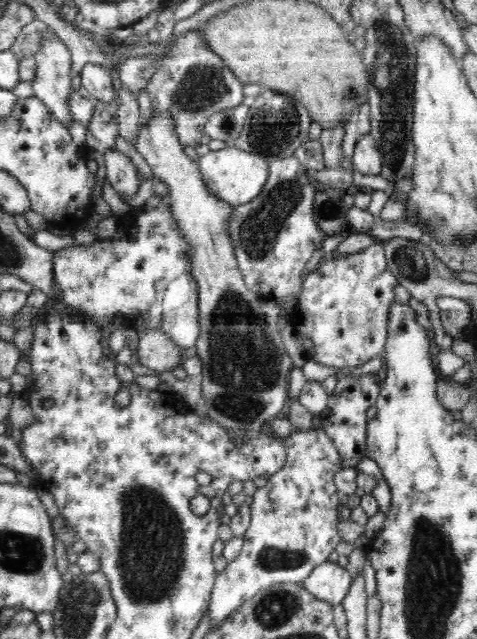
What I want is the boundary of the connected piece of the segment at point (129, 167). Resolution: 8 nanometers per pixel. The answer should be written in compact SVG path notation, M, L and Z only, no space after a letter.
M116 149L105 151L104 166L106 179L122 199L137 196L142 181L138 179L138 170L127 155Z

